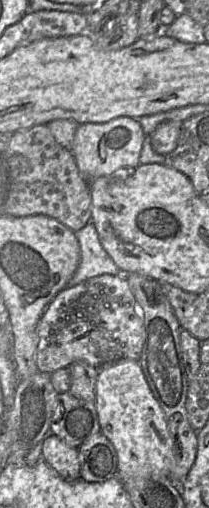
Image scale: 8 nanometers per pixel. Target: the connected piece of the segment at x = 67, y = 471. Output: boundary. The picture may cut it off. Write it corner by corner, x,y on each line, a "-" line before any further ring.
48,434
42,442
42,459
64,480
80,478
78,449
68,446
53,434

